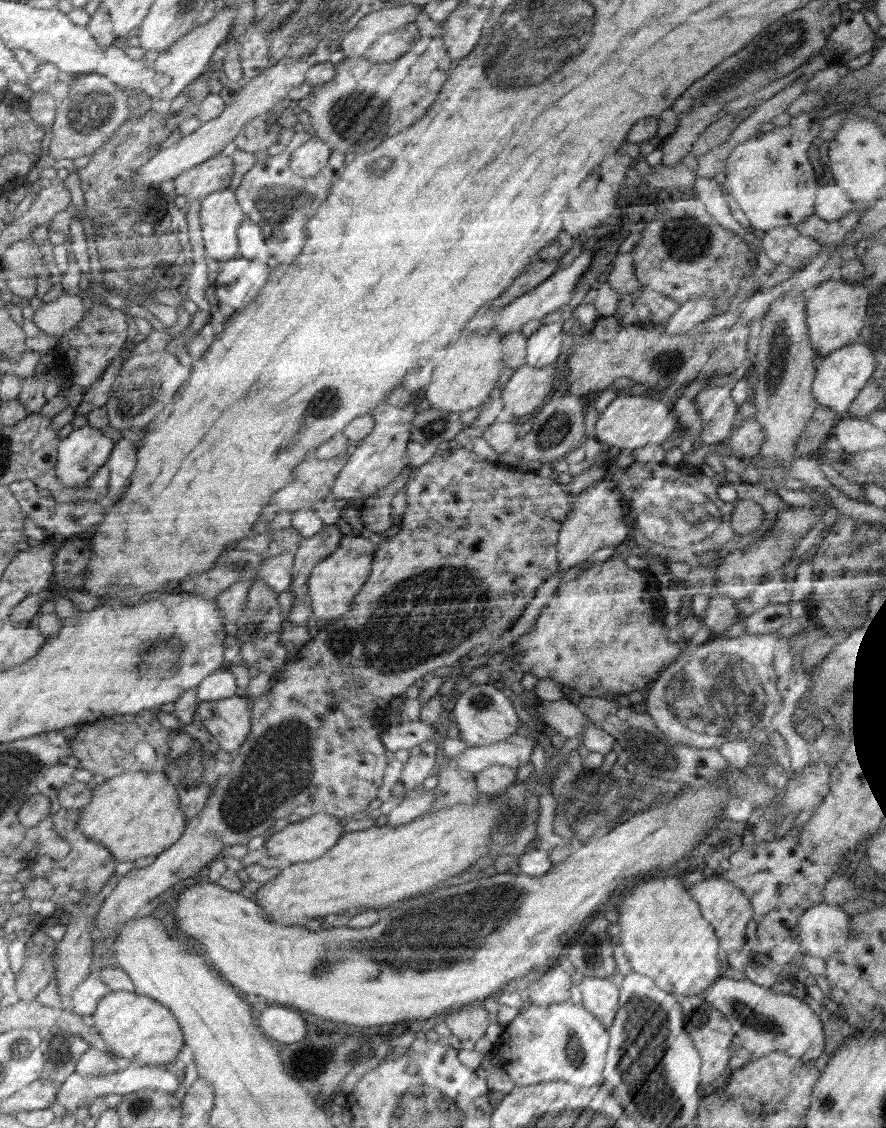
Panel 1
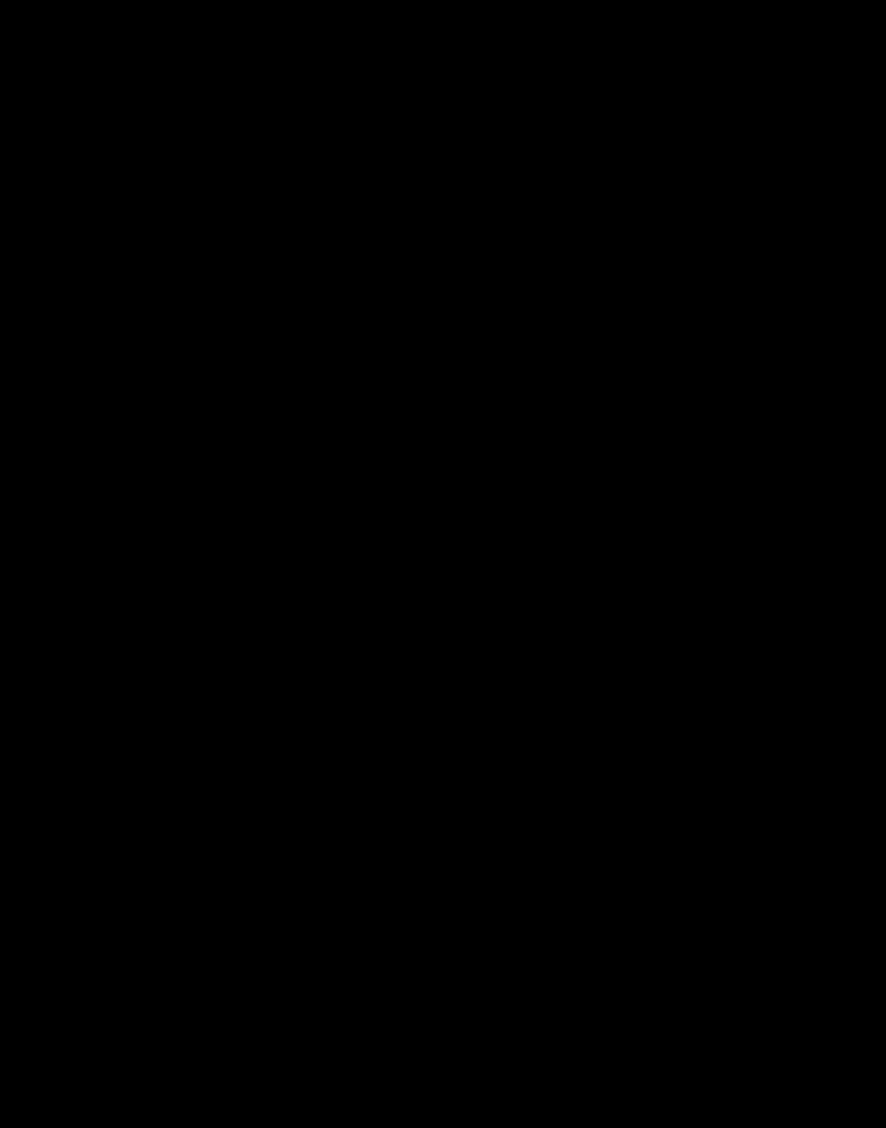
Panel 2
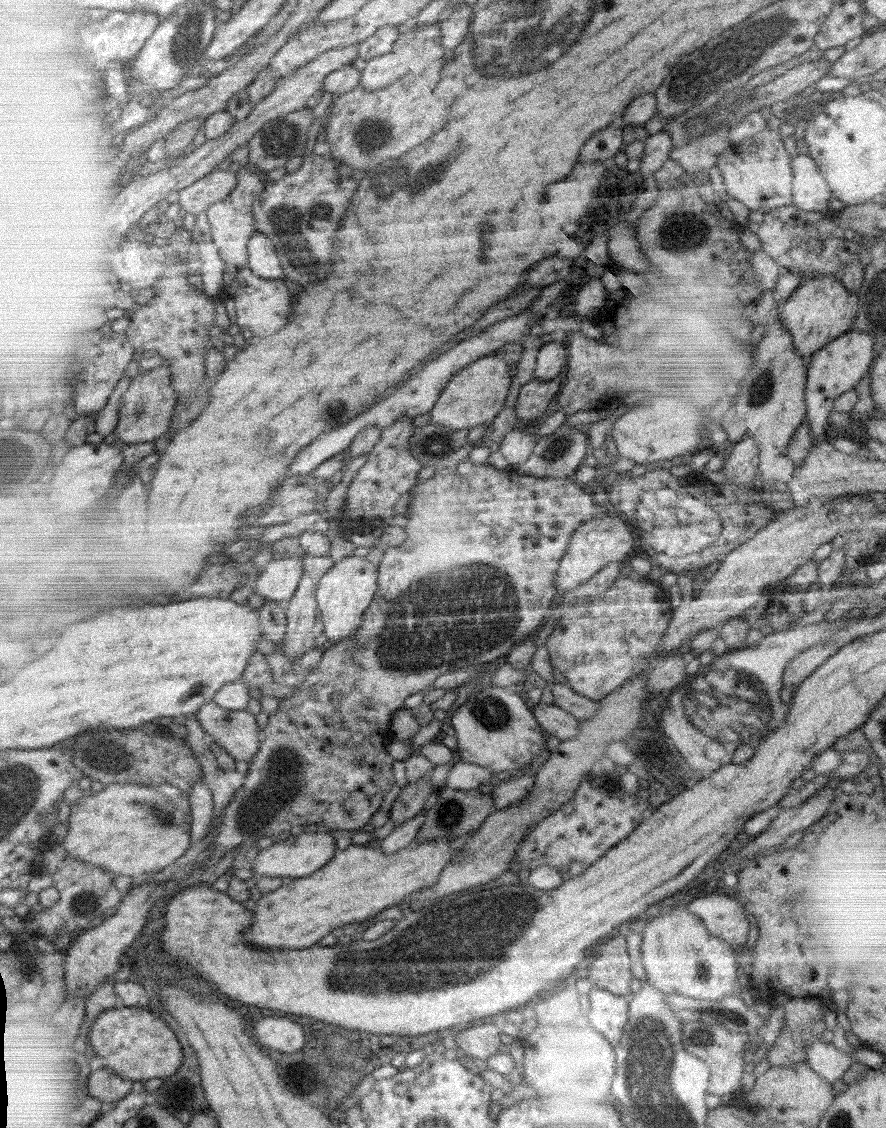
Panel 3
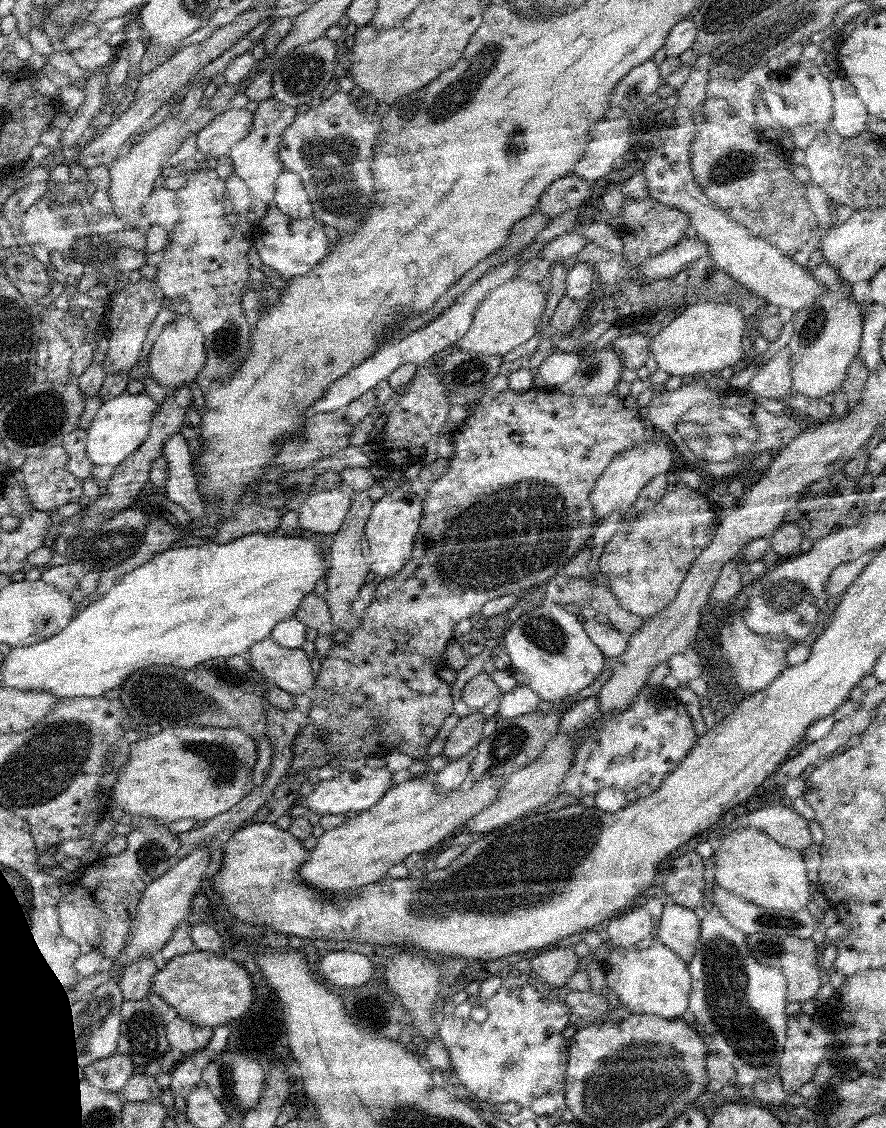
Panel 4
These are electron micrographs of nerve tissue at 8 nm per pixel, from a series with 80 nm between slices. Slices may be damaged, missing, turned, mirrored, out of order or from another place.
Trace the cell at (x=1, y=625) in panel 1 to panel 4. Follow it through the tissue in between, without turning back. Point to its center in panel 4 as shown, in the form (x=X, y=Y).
(x=24, y=613)

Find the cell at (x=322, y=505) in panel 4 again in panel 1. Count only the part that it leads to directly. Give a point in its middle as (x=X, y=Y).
(x=278, y=571)

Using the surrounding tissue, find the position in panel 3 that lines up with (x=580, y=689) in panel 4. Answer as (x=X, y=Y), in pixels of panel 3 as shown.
(x=522, y=770)

